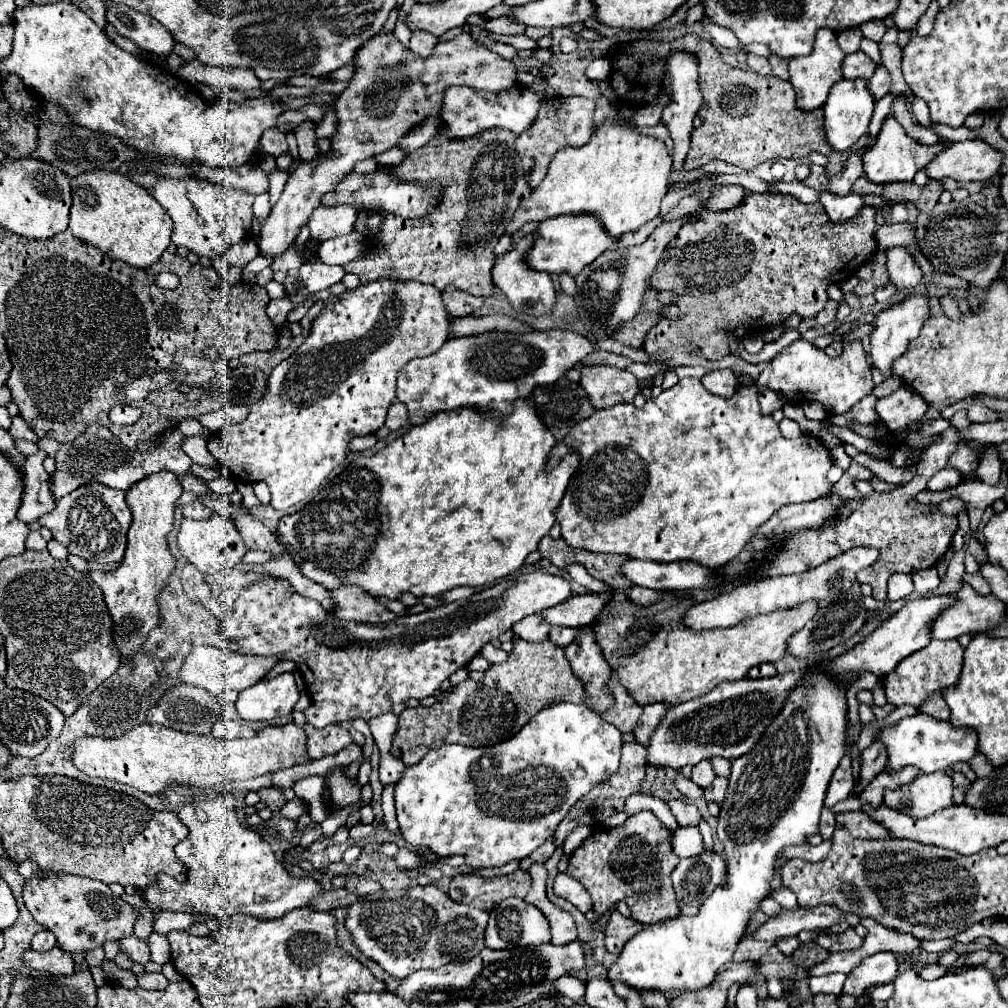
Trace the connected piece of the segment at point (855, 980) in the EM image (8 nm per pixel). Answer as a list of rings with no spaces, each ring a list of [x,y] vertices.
[[[875,953],[847,975],[841,995],[861,995],[871,985],[885,985],[897,977],[897,959],[893,953]]]

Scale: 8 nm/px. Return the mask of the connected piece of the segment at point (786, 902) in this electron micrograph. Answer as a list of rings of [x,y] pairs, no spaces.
[[[781,887],[781,889],[773,889],[771,891],[771,897],[783,907],[783,909],[789,909],[789,911],[795,911],[799,909],[799,903],[795,899],[795,895],[787,889],[787,887]]]

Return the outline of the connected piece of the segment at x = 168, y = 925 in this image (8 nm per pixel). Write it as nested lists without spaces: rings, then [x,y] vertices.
[[[157,909],[153,917],[153,933],[167,935],[173,929],[189,929],[195,923],[213,921],[211,917],[197,917],[193,913],[173,913],[167,909]]]

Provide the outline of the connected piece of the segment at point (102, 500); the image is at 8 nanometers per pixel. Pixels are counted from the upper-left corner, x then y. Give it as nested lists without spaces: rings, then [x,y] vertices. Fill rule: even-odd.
[[[89,483],[81,485],[81,489],[75,489],[67,497],[61,497],[57,501],[57,509],[43,515],[39,523],[47,527],[57,541],[65,543],[73,555],[97,563],[119,563],[127,547],[127,531],[133,519],[125,503],[125,491]]]

